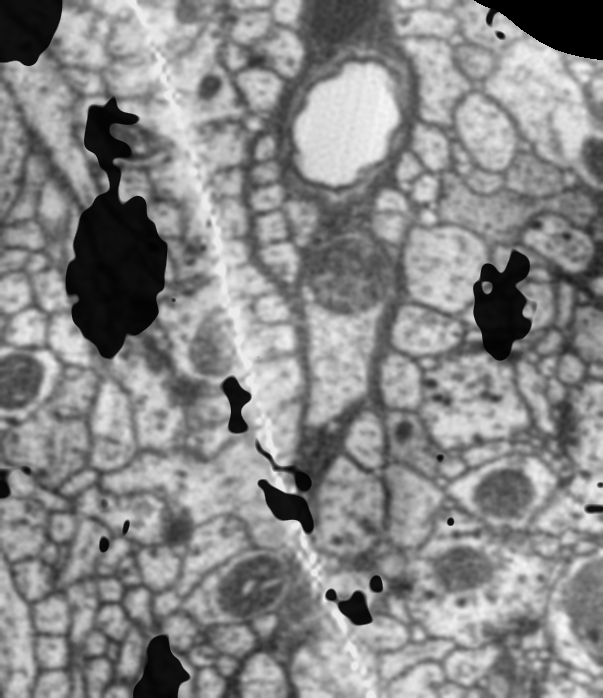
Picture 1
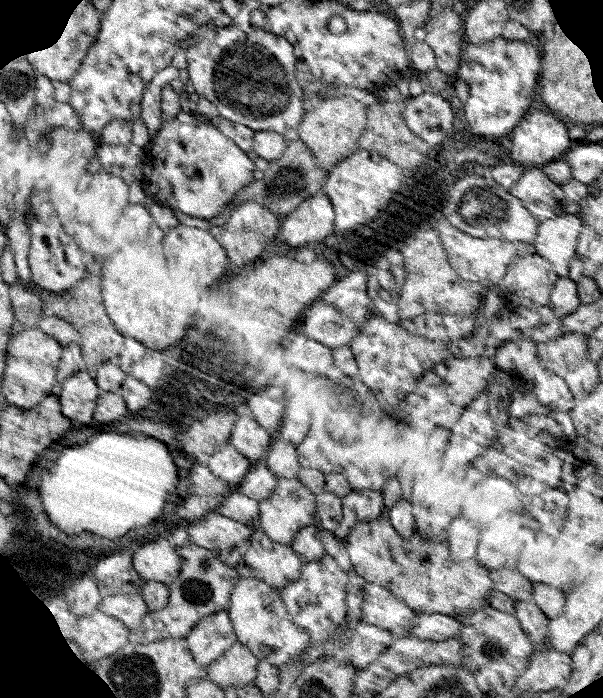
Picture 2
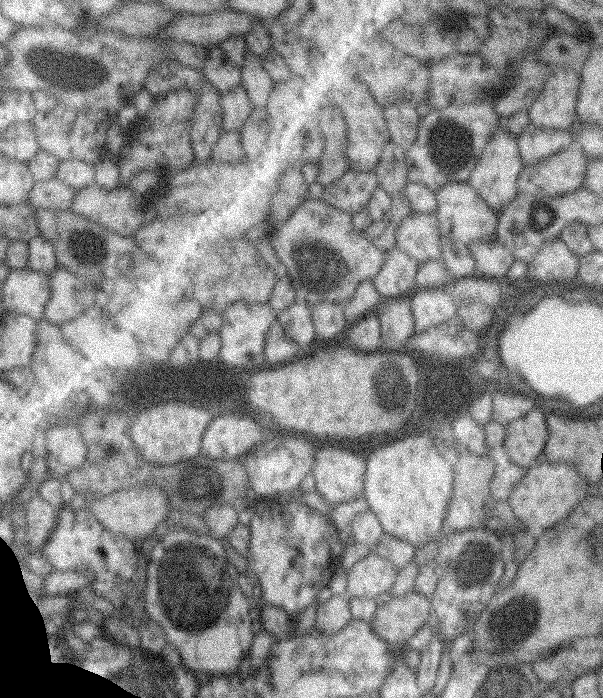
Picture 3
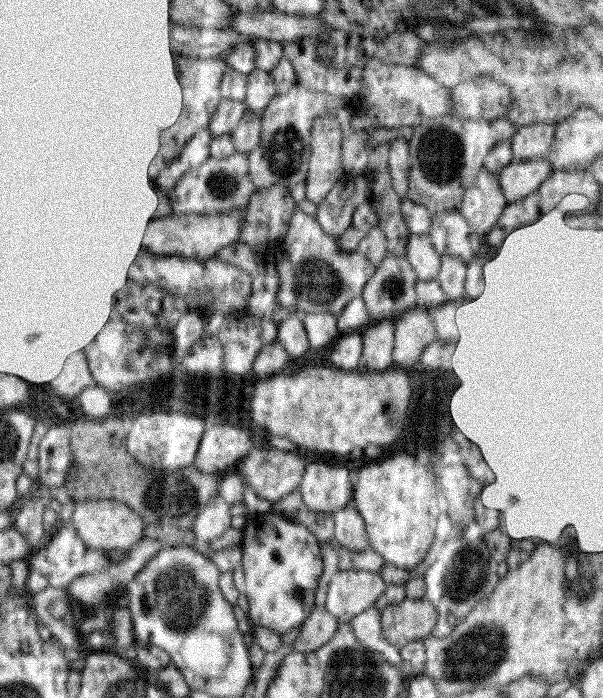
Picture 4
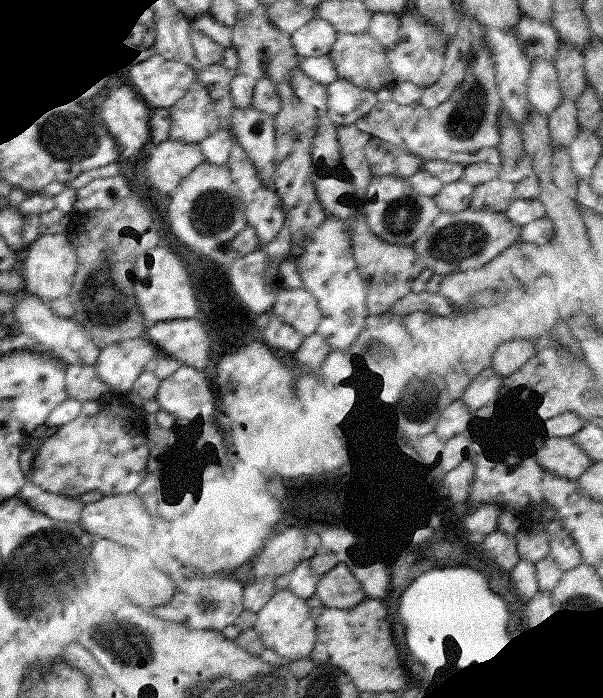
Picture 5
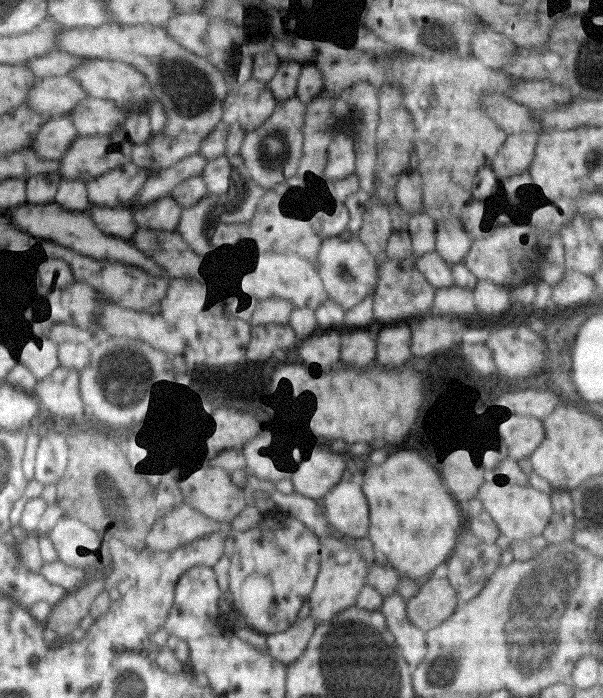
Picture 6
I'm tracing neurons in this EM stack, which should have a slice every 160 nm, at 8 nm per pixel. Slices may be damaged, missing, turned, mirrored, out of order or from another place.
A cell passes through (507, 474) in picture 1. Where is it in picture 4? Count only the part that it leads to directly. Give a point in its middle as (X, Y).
(176, 602)

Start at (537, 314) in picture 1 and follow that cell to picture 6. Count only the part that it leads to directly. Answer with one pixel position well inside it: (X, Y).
(344, 571)

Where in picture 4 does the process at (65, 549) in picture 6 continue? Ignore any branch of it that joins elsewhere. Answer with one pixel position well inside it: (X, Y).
(105, 525)

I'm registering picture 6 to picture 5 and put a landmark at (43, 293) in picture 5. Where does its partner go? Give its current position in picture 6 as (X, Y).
(108, 566)

